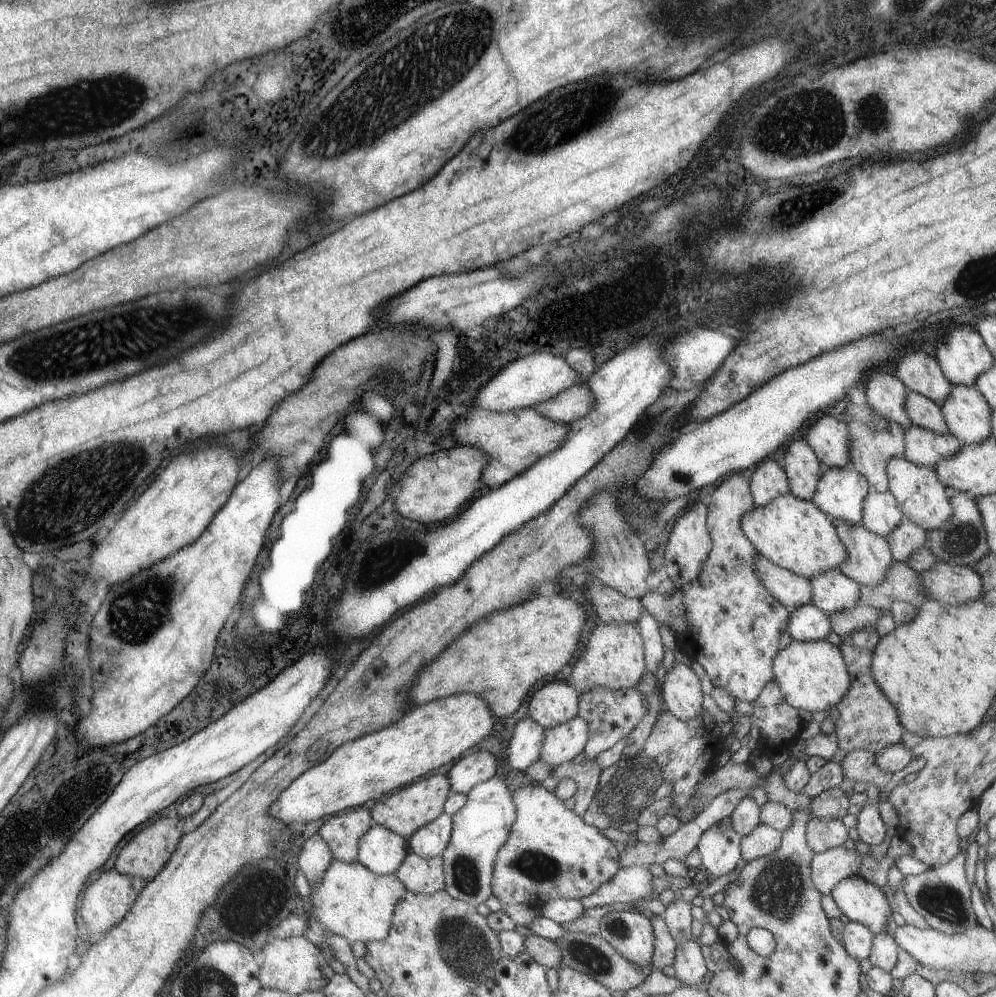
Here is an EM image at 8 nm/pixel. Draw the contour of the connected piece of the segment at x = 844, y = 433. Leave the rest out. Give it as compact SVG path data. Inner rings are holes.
M821 415L805 432L804 443L824 468L843 468L849 465L848 428L833 416Z

